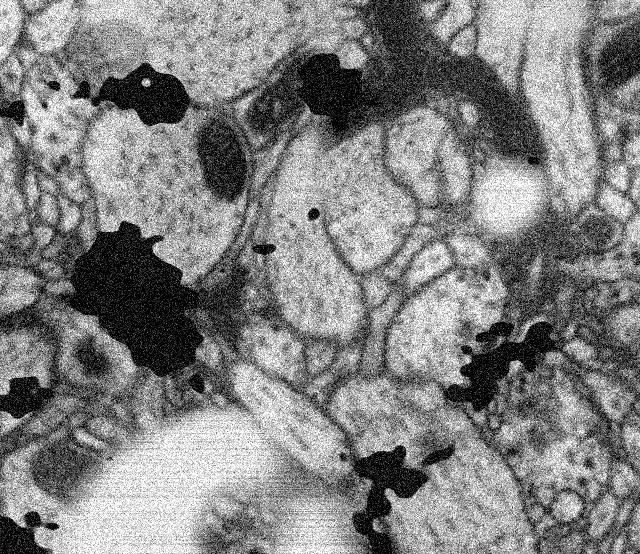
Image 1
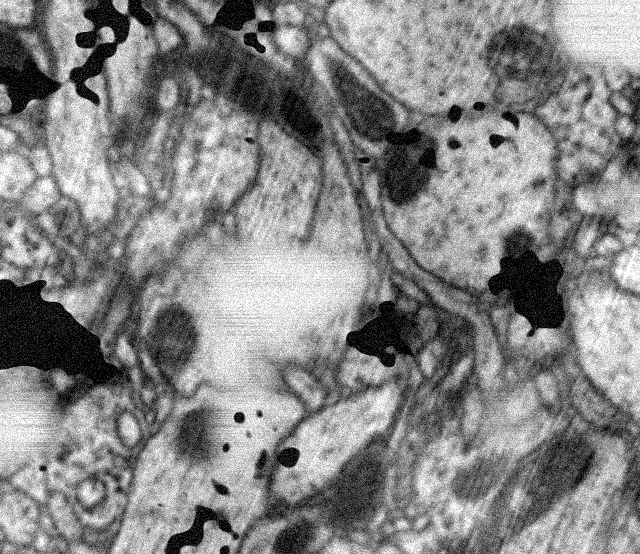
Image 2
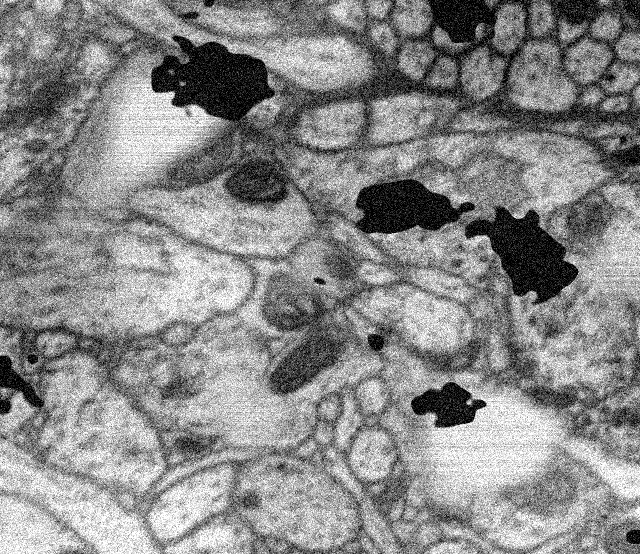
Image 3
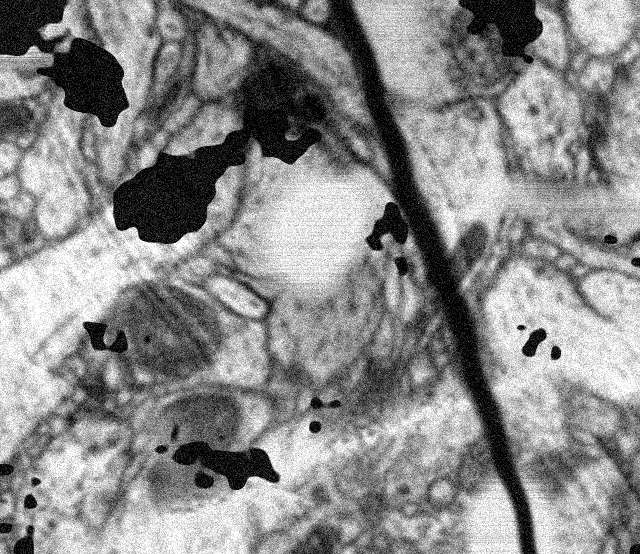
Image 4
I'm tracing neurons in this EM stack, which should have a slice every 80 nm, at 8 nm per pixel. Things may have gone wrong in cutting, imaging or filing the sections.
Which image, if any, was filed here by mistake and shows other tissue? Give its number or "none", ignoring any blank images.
3

